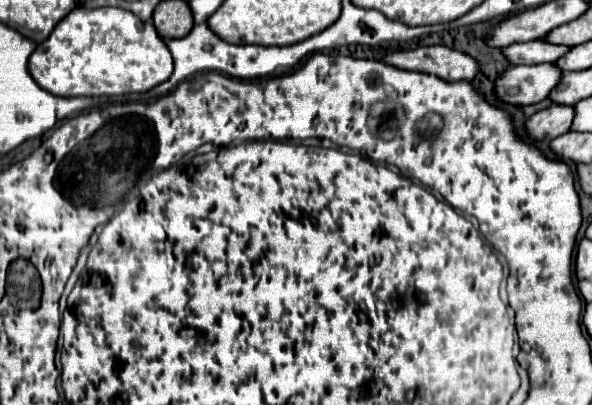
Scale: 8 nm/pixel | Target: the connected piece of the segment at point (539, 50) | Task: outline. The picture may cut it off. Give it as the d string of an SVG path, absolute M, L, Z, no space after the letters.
M531 40L531 42L523 42L523 44L513 44L503 48L503 56L509 60L511 66L517 64L551 64L555 60L559 60L569 48L565 46L555 46L549 44L545 40Z

